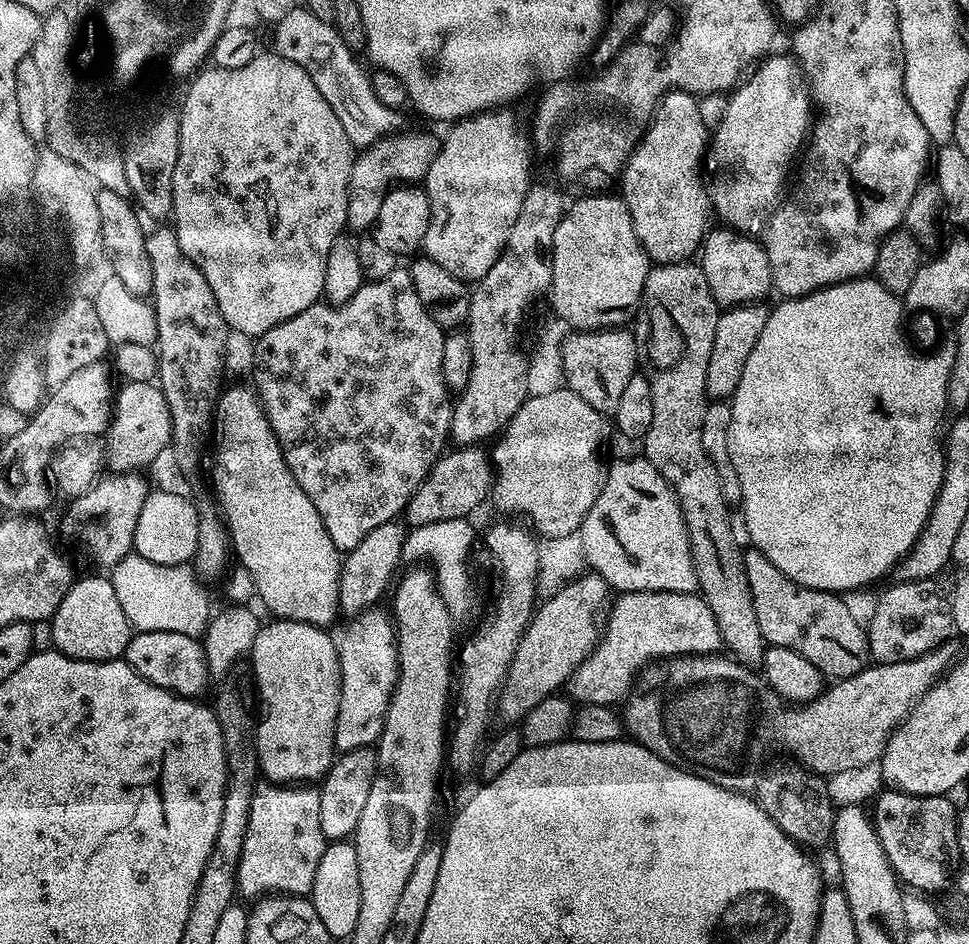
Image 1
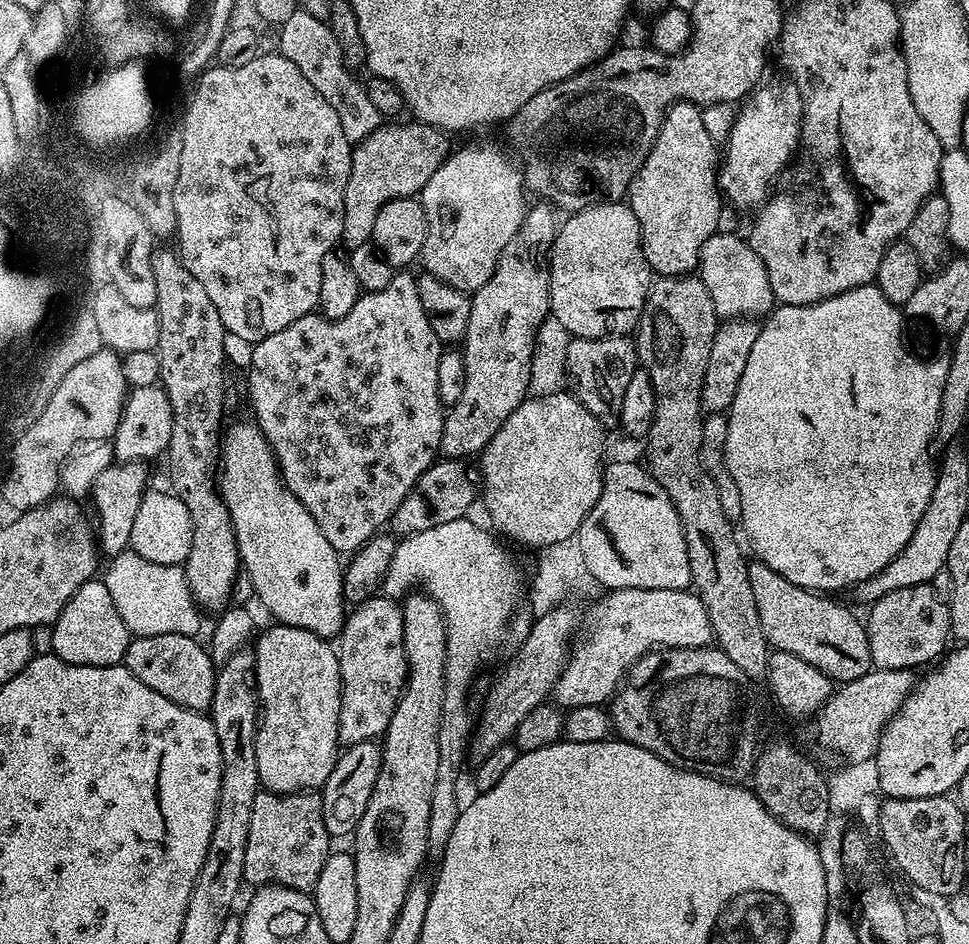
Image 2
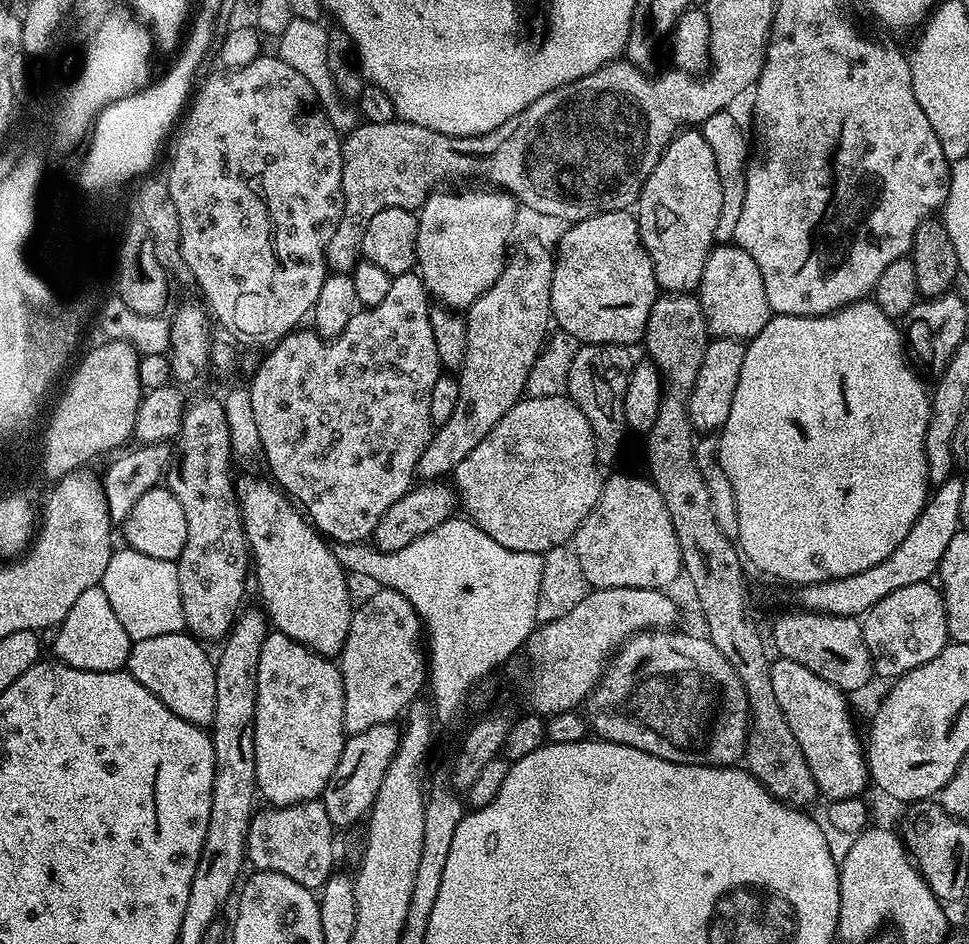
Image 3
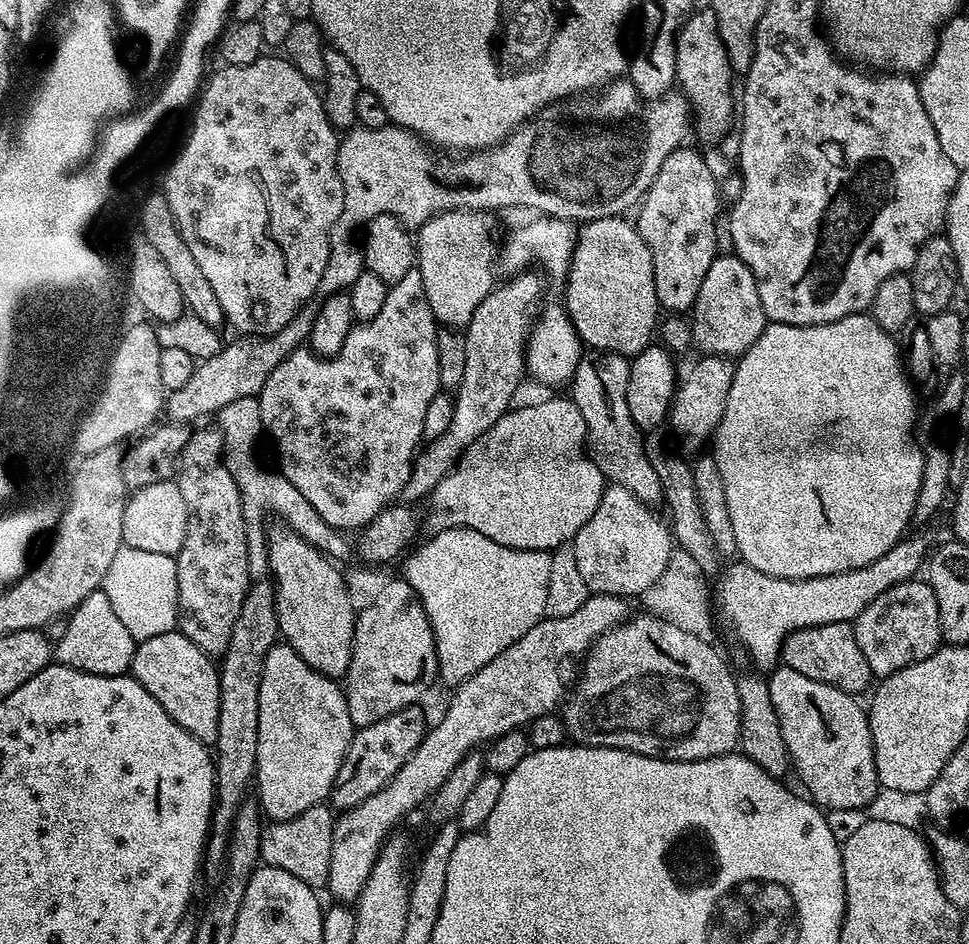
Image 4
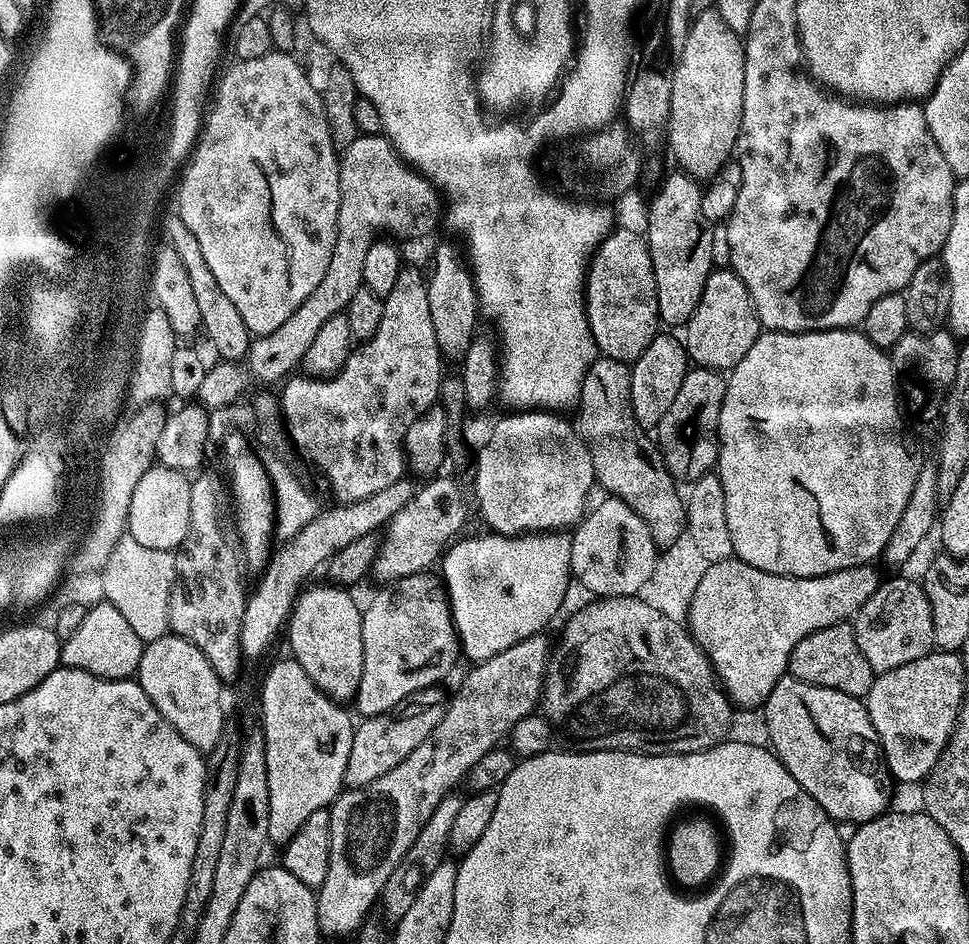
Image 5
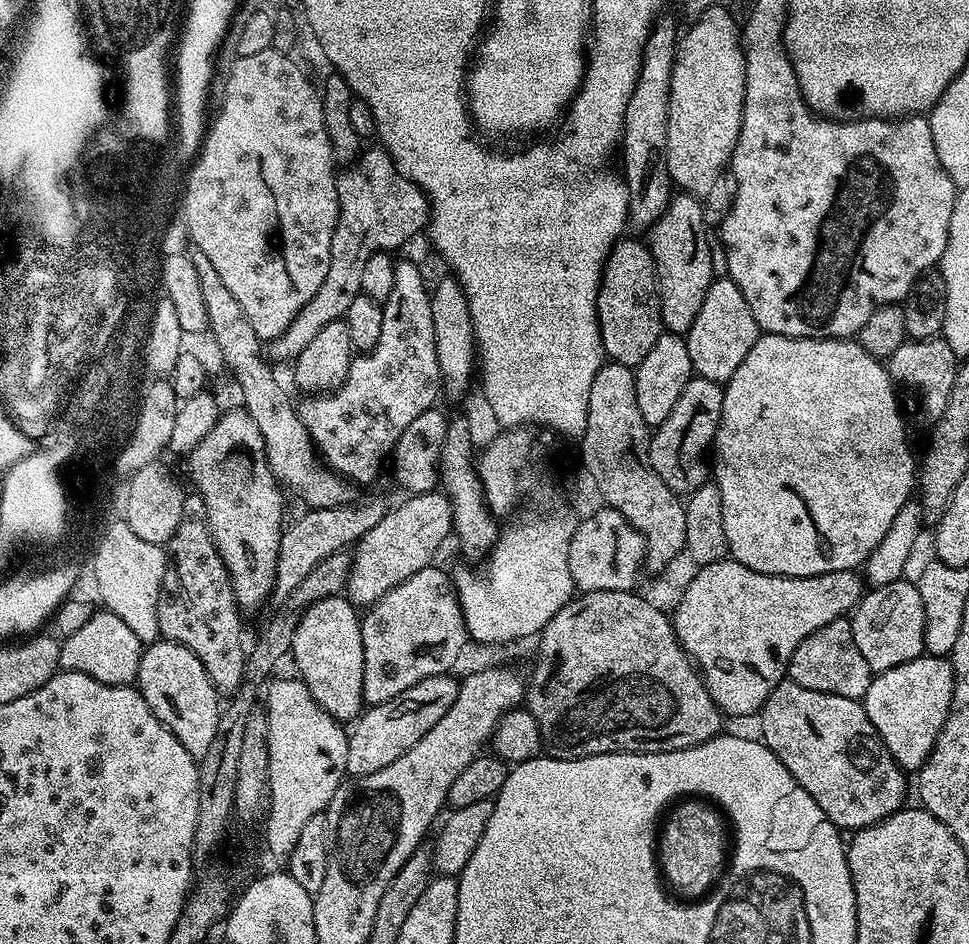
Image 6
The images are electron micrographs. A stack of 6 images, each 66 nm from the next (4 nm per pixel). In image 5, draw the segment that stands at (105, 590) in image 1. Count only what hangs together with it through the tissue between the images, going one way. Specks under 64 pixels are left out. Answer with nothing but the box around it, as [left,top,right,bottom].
[60,599,145,680]

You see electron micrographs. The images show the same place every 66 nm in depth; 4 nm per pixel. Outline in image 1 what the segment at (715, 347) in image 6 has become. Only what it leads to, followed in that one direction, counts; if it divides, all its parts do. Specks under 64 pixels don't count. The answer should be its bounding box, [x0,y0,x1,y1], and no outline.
[698,226,773,309]

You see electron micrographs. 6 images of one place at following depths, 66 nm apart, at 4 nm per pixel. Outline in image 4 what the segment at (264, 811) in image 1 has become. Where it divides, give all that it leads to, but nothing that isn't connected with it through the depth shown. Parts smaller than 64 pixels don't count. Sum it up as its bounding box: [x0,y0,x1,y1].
[260,803,336,890]

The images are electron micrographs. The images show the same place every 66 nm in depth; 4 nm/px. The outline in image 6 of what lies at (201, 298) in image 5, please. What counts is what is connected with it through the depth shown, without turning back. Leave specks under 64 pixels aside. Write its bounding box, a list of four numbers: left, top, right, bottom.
[194,259,353,509]

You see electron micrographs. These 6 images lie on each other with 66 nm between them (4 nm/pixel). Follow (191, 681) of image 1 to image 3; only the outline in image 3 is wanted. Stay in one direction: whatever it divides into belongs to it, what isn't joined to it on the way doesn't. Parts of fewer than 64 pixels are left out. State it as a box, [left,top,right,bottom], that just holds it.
[126,631,216,726]

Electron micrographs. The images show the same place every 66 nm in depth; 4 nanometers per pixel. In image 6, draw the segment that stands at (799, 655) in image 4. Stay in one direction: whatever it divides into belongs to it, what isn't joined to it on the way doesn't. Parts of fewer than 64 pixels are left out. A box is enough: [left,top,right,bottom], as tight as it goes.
[787,618,873,701]

